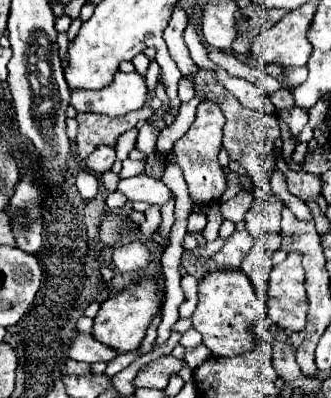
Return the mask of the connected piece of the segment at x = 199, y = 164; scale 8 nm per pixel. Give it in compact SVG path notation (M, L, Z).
M213 103L211 105L199 105L197 115L189 131L173 145L173 153L169 161L177 163L179 169L183 171L183 179L189 189L189 197L193 205L209 205L213 201L219 201L223 191L225 191L225 173L217 161L219 147L221 147L221 135L223 135L223 111Z

